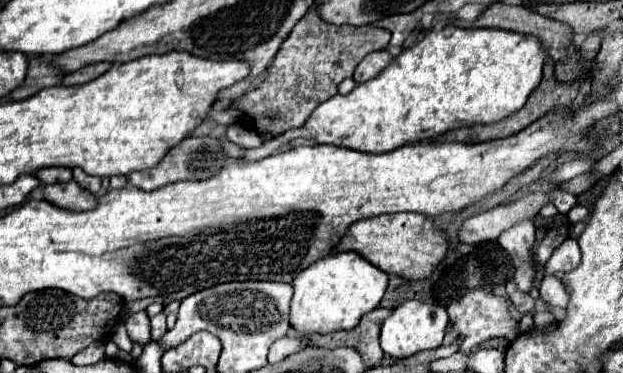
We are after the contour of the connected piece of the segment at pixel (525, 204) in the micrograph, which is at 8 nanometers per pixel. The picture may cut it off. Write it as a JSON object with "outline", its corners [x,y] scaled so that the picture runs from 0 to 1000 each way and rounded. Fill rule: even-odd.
{"outline":[[[872,515],[843,520],[817,547],[804,547],[804,552],[795,552],[788,563],[778,563],[772,574],[750,584],[740,601],[734,638],[743,654],[769,654],[769,649],[795,643],[798,627],[823,606],[823,595],[833,595],[843,579],[862,579],[872,547],[878,547],[878,531]]]}

